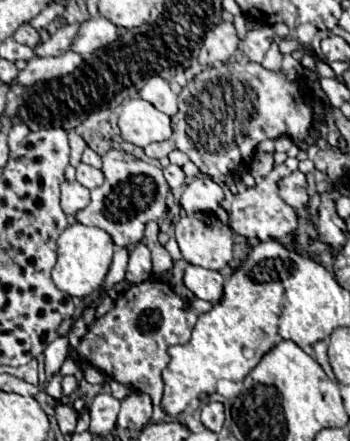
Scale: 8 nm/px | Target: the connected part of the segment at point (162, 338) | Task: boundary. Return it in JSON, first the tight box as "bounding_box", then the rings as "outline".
{"bounding_box":[78,280,212,405],"outline":[[[162,280],[142,282],[126,290],[114,302],[114,308],[98,318],[86,332],[78,346],[80,360],[104,370],[114,380],[148,394],[153,405],[160,405],[164,392],[162,370],[170,362],[168,346],[186,344],[198,320],[198,312],[204,314],[208,310],[212,310],[210,302],[192,298],[188,304]]]}

